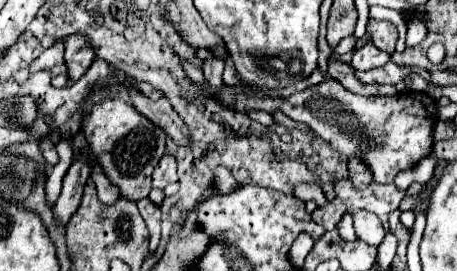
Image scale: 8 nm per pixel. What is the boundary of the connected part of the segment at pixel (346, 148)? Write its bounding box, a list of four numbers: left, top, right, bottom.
[222,79,436,183]

